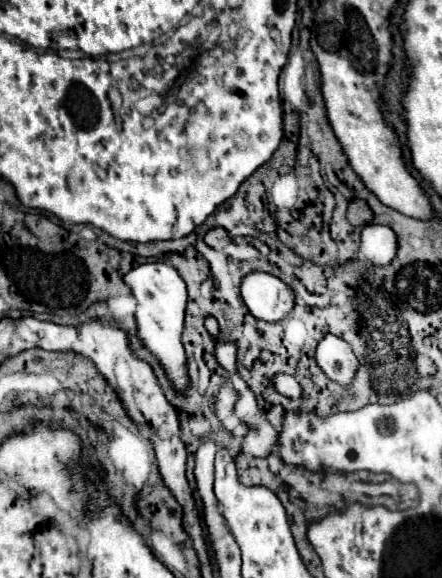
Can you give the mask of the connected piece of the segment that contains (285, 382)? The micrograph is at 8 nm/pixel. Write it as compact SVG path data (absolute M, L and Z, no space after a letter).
M279 374L273 378L273 384L277 388L277 392L281 392L283 396L287 398L293 398L293 400L299 400L303 396L303 388L301 384L293 378L293 376L287 376L287 374Z

